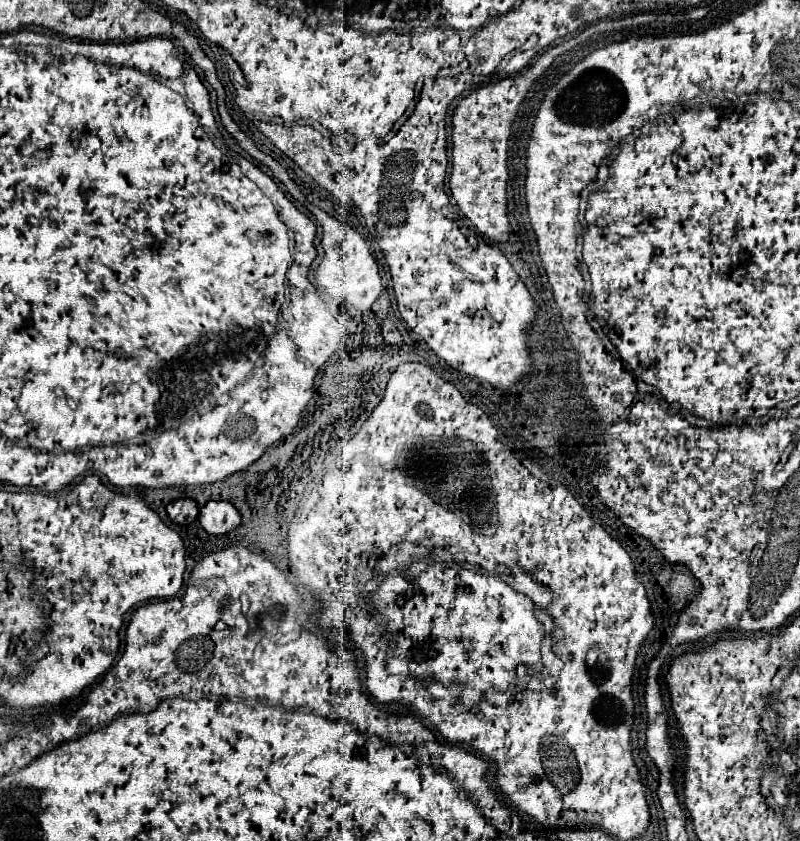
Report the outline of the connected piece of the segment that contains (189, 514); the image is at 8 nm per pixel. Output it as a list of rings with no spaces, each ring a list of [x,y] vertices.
[[[179,498],[179,500],[173,500],[167,506],[167,514],[169,514],[171,522],[187,526],[187,524],[191,524],[197,518],[199,508],[197,508],[195,500],[191,500],[191,498]]]

